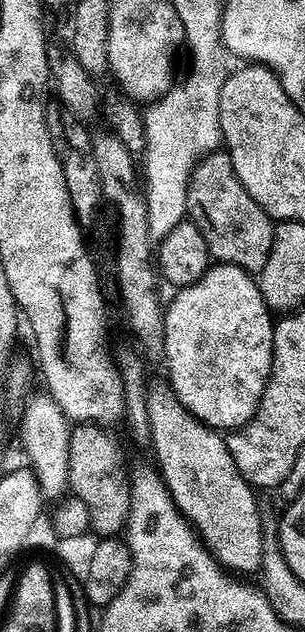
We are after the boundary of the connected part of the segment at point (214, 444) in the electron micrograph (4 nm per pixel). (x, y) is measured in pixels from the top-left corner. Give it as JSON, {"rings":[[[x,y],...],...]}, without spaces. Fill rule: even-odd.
{"rings":[[[149,383],[145,396],[155,467],[178,510],[192,523],[212,557],[233,573],[259,573],[264,553],[264,527],[253,485],[238,470],[234,458],[230,458],[227,439],[190,414],[171,383],[163,383]]]}

